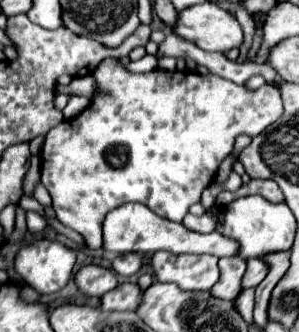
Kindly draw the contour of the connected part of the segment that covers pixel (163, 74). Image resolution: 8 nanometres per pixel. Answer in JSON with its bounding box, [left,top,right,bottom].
[40,59,282,249]

